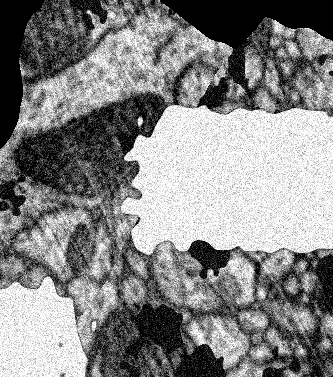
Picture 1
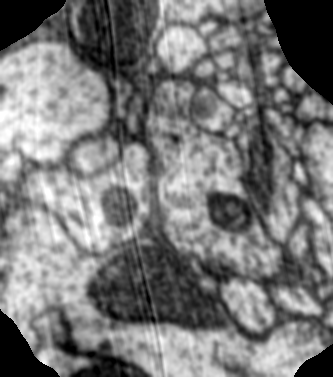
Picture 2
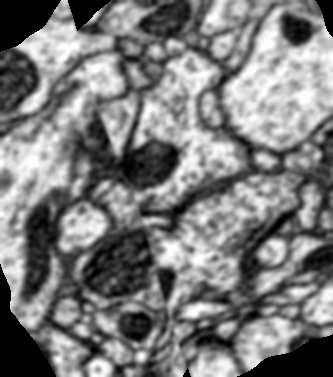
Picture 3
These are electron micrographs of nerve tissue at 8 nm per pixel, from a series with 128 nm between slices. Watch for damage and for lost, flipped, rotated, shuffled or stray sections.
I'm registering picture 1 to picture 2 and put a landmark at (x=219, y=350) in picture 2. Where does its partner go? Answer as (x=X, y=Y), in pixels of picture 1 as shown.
(x=162, y=69)

